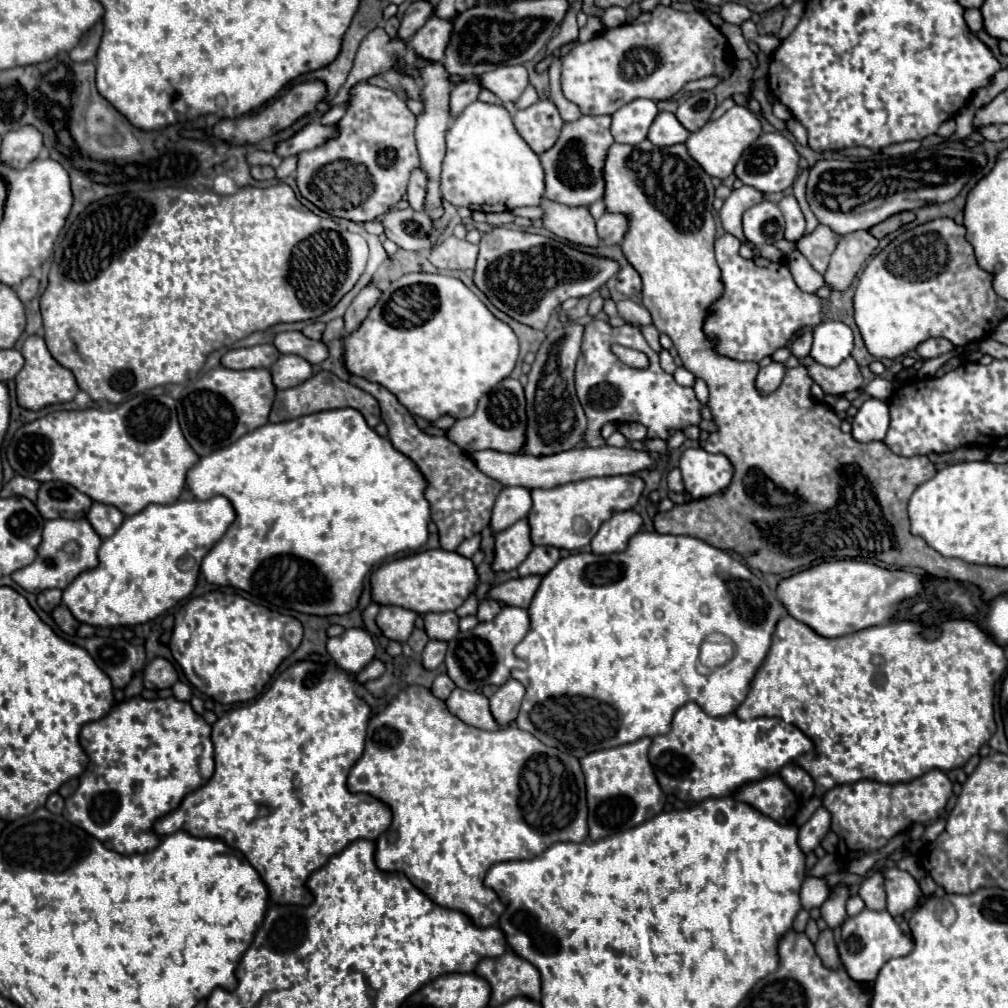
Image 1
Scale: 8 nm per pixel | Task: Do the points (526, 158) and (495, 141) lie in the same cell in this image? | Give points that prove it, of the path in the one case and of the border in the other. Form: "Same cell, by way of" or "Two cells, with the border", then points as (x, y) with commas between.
Same cell, by way of (511, 153)

